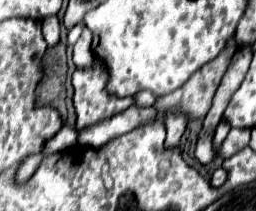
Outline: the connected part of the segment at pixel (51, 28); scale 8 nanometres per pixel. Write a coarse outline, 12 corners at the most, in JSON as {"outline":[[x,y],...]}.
{"outline":[[57,16],[42,21],[42,33],[49,48],[58,44]]}

